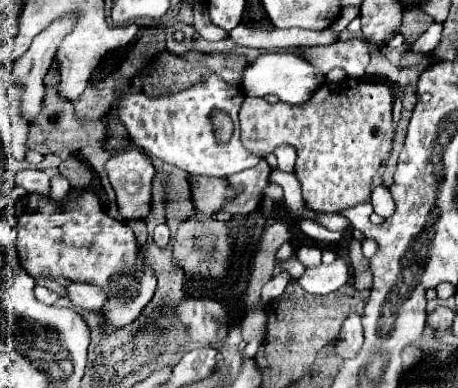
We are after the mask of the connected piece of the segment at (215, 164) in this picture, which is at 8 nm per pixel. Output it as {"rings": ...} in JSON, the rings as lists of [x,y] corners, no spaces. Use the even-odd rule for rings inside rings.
{"rings":[[[212,75],[176,95],[166,95],[156,99],[146,97],[146,93],[128,95],[120,103],[120,119],[126,125],[132,143],[144,153],[148,153],[152,159],[170,163],[190,175],[226,177],[226,175],[244,171],[248,167],[254,167],[260,161],[260,157],[246,151],[240,141],[238,109],[242,99],[244,99],[244,93],[238,87]],[[212,111],[228,113],[230,119],[234,121],[234,133],[228,143],[216,141]]]}

